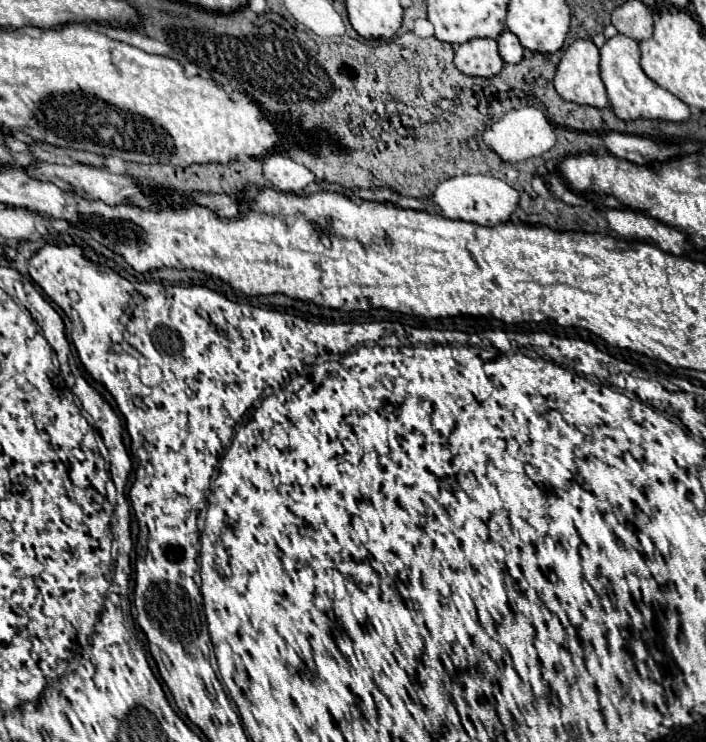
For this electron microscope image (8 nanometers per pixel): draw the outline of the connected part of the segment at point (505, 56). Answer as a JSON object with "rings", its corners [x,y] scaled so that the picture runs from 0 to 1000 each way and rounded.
{"rings":[[[714,40],[705,51],[705,70],[717,86],[734,86],[739,81],[742,65],[722,40]]]}

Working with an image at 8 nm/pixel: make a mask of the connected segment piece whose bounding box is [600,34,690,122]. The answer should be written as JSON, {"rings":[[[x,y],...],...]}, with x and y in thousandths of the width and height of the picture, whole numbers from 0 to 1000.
{"rings":[[[873,46],[870,51],[858,54],[858,59],[850,65],[850,75],[853,75],[850,78],[850,102],[858,116],[864,143],[875,159],[881,159],[881,162],[921,159],[921,162],[949,162],[949,164],[975,162],[977,146],[966,135],[960,135],[952,124],[932,116],[926,108],[921,108],[909,97],[909,92],[904,86],[907,70],[904,70],[901,54]]]}

